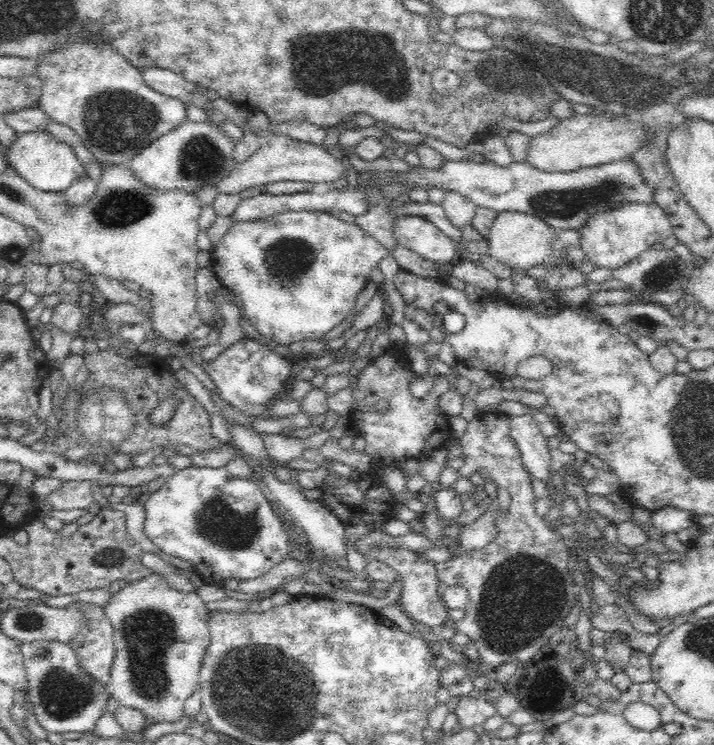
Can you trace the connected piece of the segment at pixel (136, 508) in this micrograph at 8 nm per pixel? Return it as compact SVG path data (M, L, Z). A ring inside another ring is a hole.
M134 497L123 501L116 506L116 511L126 515L127 535L143 550L143 552L156 552L157 546L148 540L144 532L144 520L146 520L146 510Z

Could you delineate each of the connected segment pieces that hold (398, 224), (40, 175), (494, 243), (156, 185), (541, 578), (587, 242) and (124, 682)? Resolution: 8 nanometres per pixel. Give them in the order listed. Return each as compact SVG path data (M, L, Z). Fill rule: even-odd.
M401 216L395 220L393 227L394 239L398 246L407 248L418 256L429 260L436 266L450 267L455 255L455 241L442 233L432 221L420 216Z
M43 130L18 133L15 141L7 148L5 157L12 173L44 192L63 193L78 177L85 174L82 162L70 146Z
M523 212L497 213L487 238L488 252L498 262L524 273L528 268L545 262L546 257L552 252L552 241L557 234L557 230L552 229L543 220L531 214Z
M184 119L168 134L143 148L128 164L132 175L158 191L181 190L196 195L201 186L214 185L231 173L235 141L214 124Z
M488 412L474 417L474 419L468 424L465 434L456 438L454 434L451 433L446 445L452 445L458 442L462 447L462 457L464 457L464 465L459 470L460 477L469 477L471 473L480 473L481 475L488 476L498 487L506 489L510 493L512 498L511 506L508 514L504 514L504 511L498 512L496 516L496 528L497 535L492 539L492 542L489 542L484 548L479 548L476 550L470 550L470 552L462 552L460 556L455 556L452 559L448 559L448 562L438 562L436 563L436 577L438 577L438 583L442 585L442 588L450 586L460 586L462 589L466 589L469 594L469 599L467 605L465 606L465 616L462 620L457 621L457 626L455 632L461 632L466 634L469 640L473 640L477 650L478 650L478 660L477 662L486 662L488 666L492 666L494 670L497 670L498 667L504 663L522 663L526 664L536 657L537 652L549 642L549 638L556 634L558 631L564 628L564 619L575 604L574 598L577 594L576 586L573 582L573 578L570 573L570 569L567 565L567 560L569 557L568 546L564 544L562 536L556 533L556 528L550 528L546 526L546 523L543 521L543 518L538 516L534 508L536 497L534 496L534 490L531 488L531 481L535 481L534 477L530 477L530 473L524 469L524 464L522 463L522 458L520 452L514 440L511 438L511 417L508 415L500 414L498 412Z
M624 203L595 212L582 228L578 229L580 241L577 246L585 253L585 259L598 268L616 270L630 264L642 252L652 249L654 244L662 243L673 235L668 215L656 203Z
M154 572L111 595L104 611L114 632L115 656L109 684L106 686L112 697L122 707L139 710L146 719L151 718L154 724L173 723L186 716L184 702L199 686L199 670L210 644L207 623L210 611L204 601L197 594L178 592L170 588L166 578Z

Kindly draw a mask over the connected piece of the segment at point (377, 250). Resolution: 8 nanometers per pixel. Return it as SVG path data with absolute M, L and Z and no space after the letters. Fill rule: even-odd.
M300 211L300 212L285 212L272 218L240 222L233 224L228 230L228 233L221 239L211 253L211 270L215 277L222 284L234 293L236 303L241 307L241 313L246 318L246 325L256 336L264 342L276 342L276 344L284 344L288 346L292 342L300 342L300 340L316 340L320 339L324 334L330 332L332 328L336 328L340 323L344 322L348 315L354 310L358 294L370 282L371 272L380 264L381 260L390 254L390 249L386 249L384 245L376 241L370 234L362 231L355 223L340 220L330 213L322 211Z

